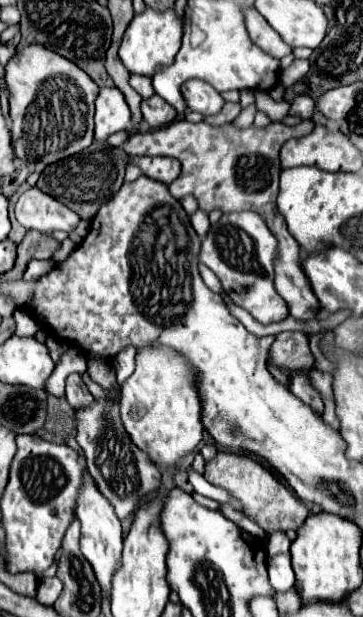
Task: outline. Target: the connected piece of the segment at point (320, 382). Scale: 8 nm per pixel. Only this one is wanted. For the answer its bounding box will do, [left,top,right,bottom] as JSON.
[309,369,339,431]

